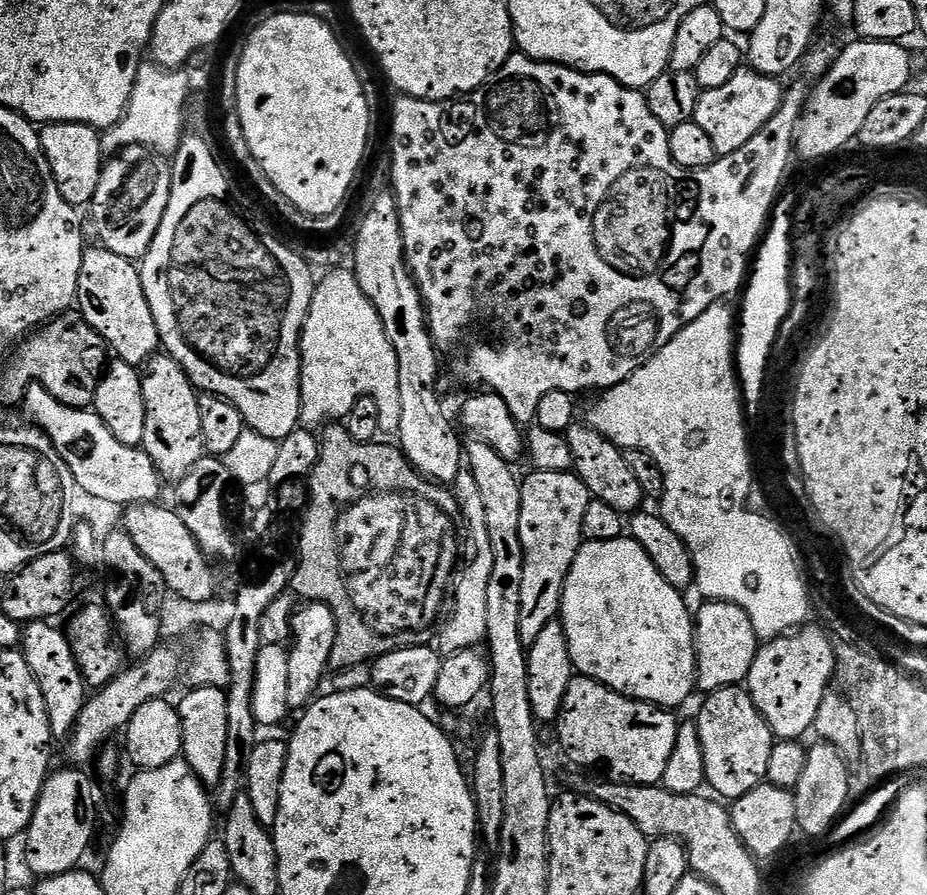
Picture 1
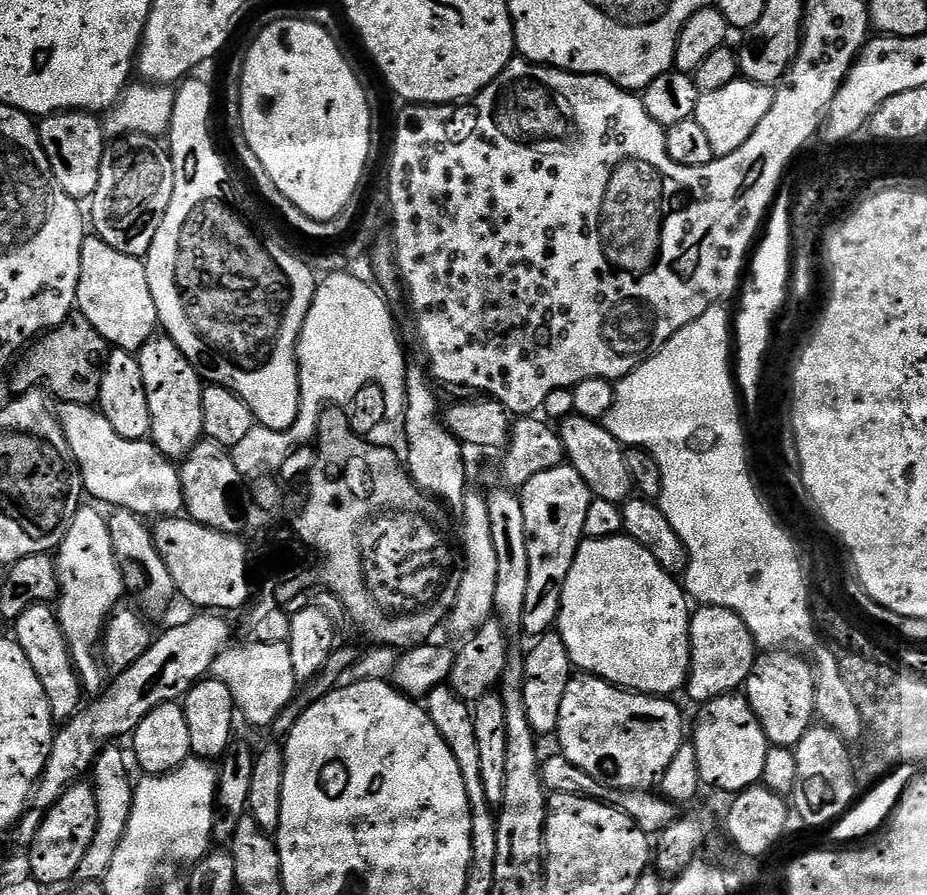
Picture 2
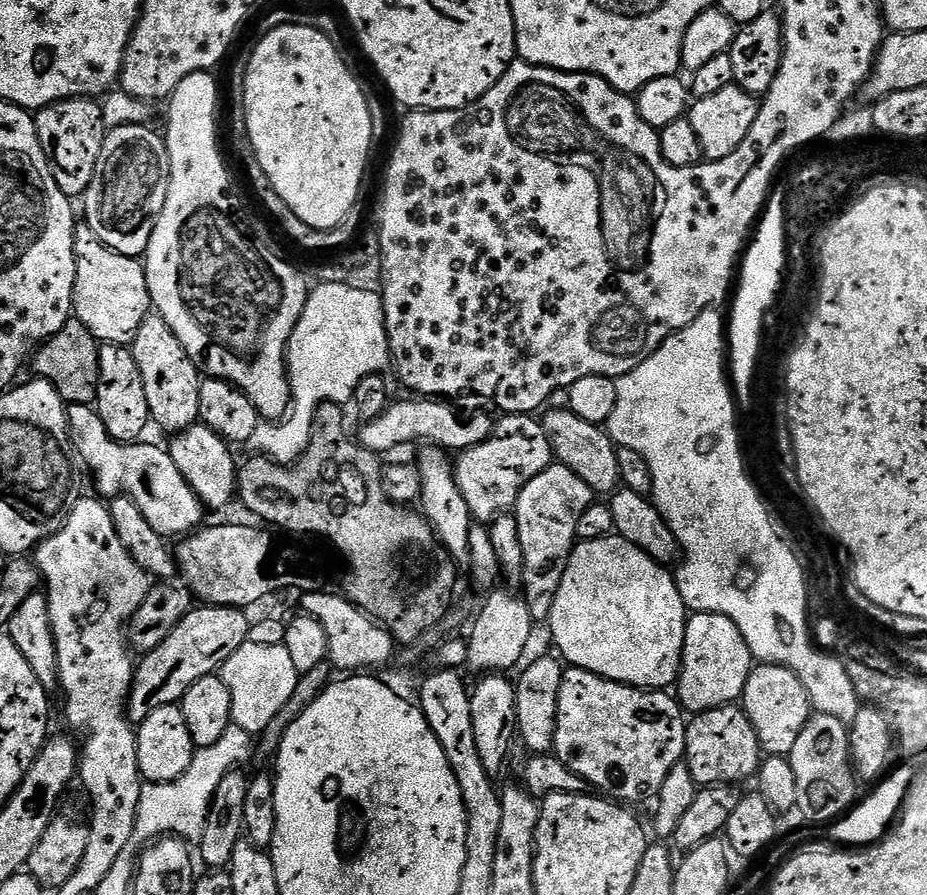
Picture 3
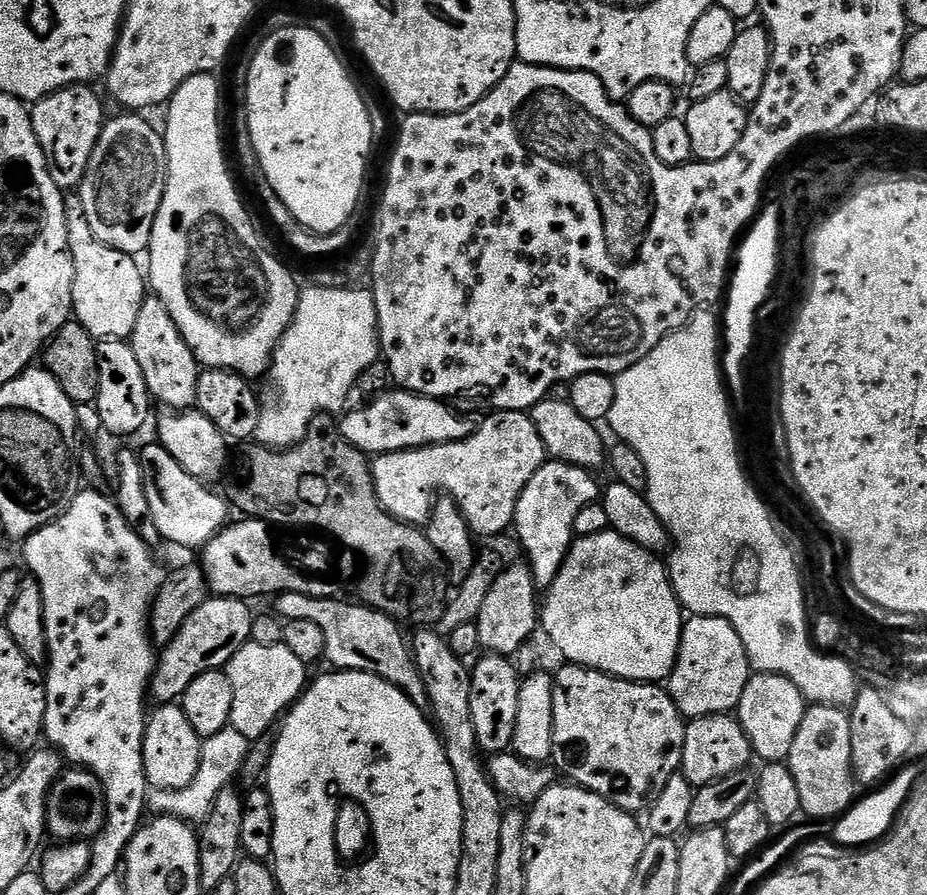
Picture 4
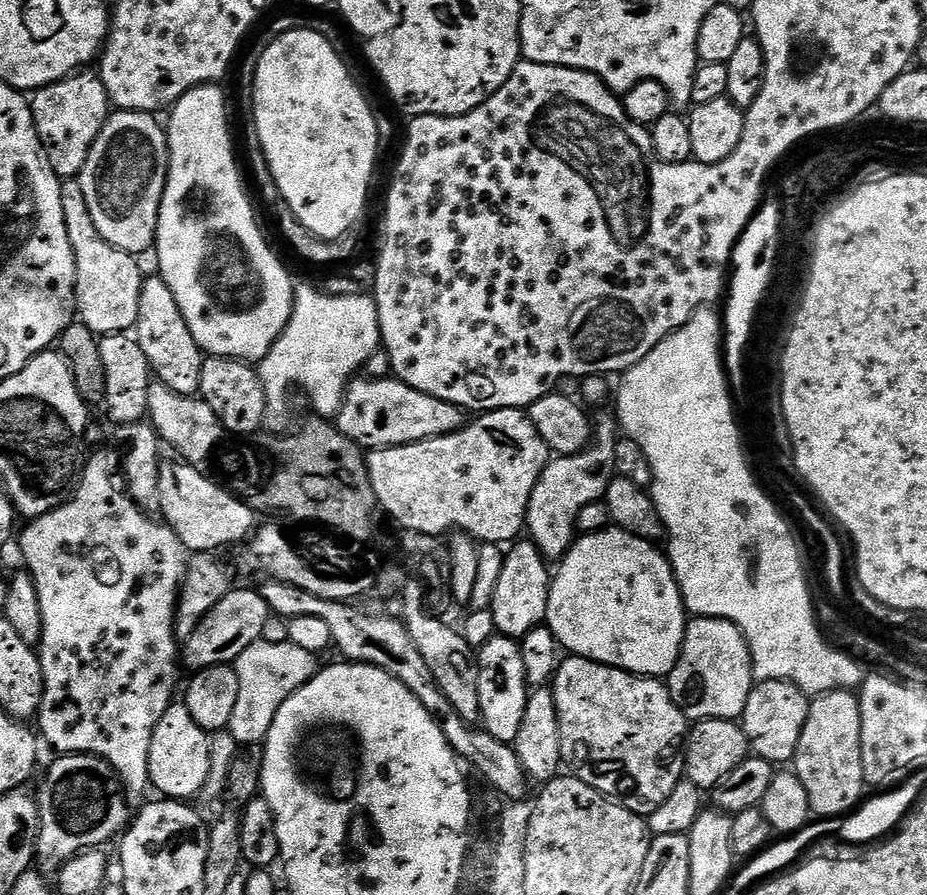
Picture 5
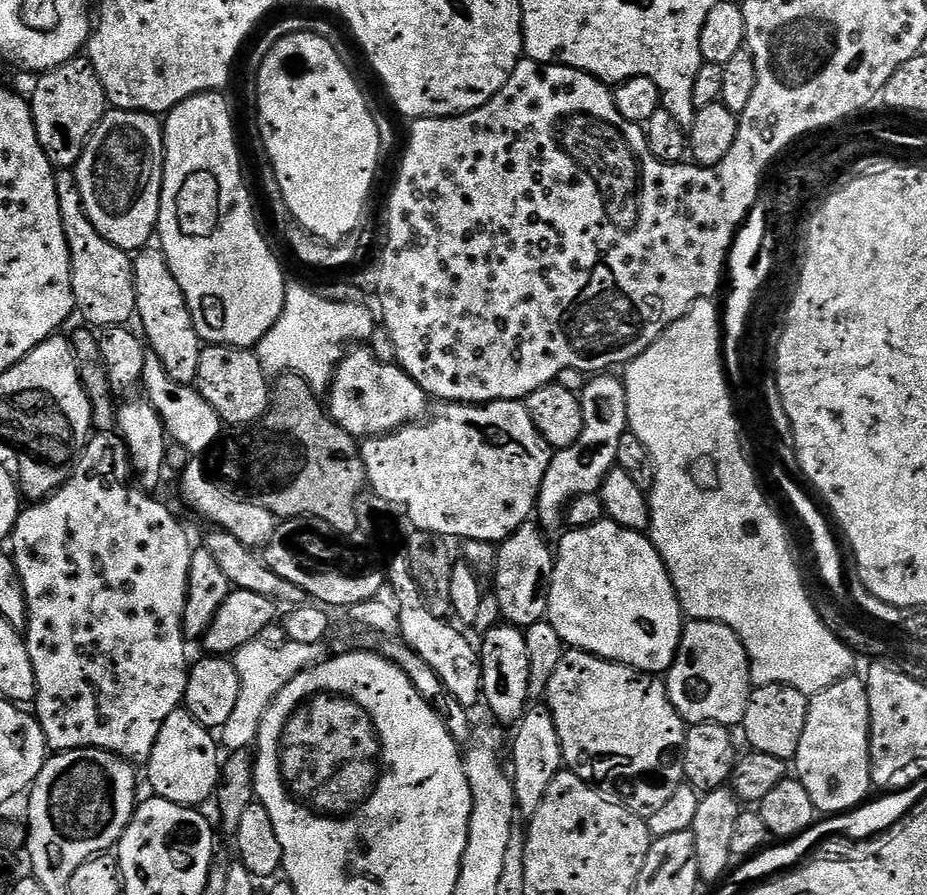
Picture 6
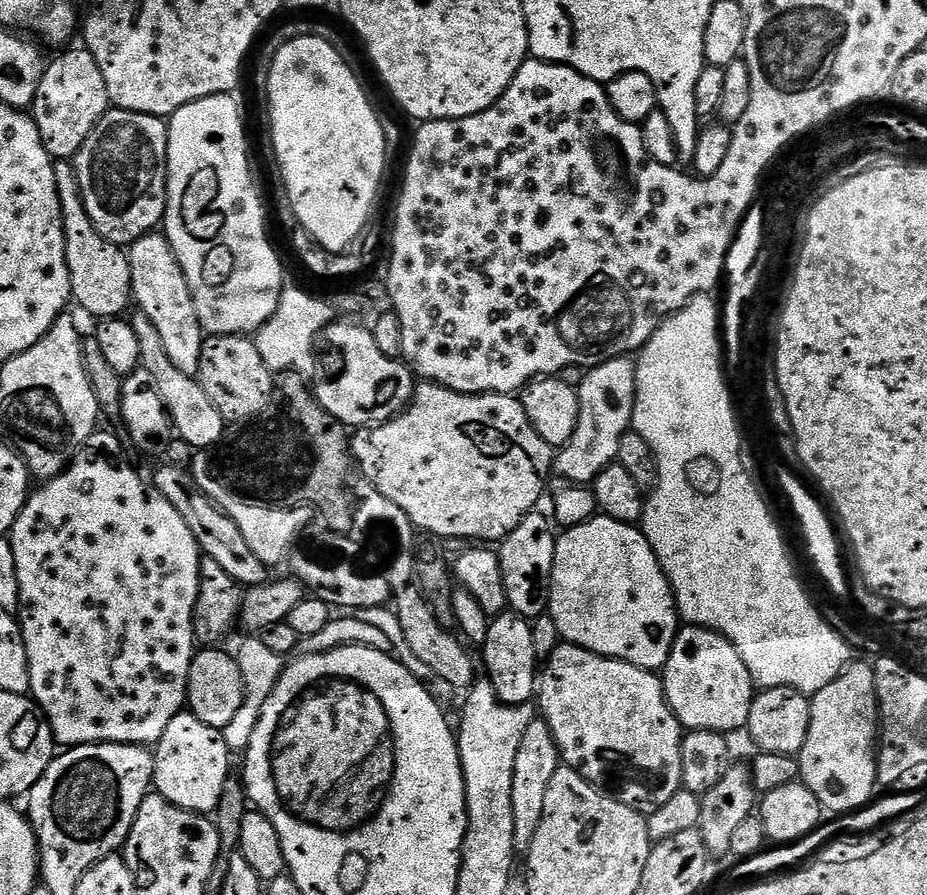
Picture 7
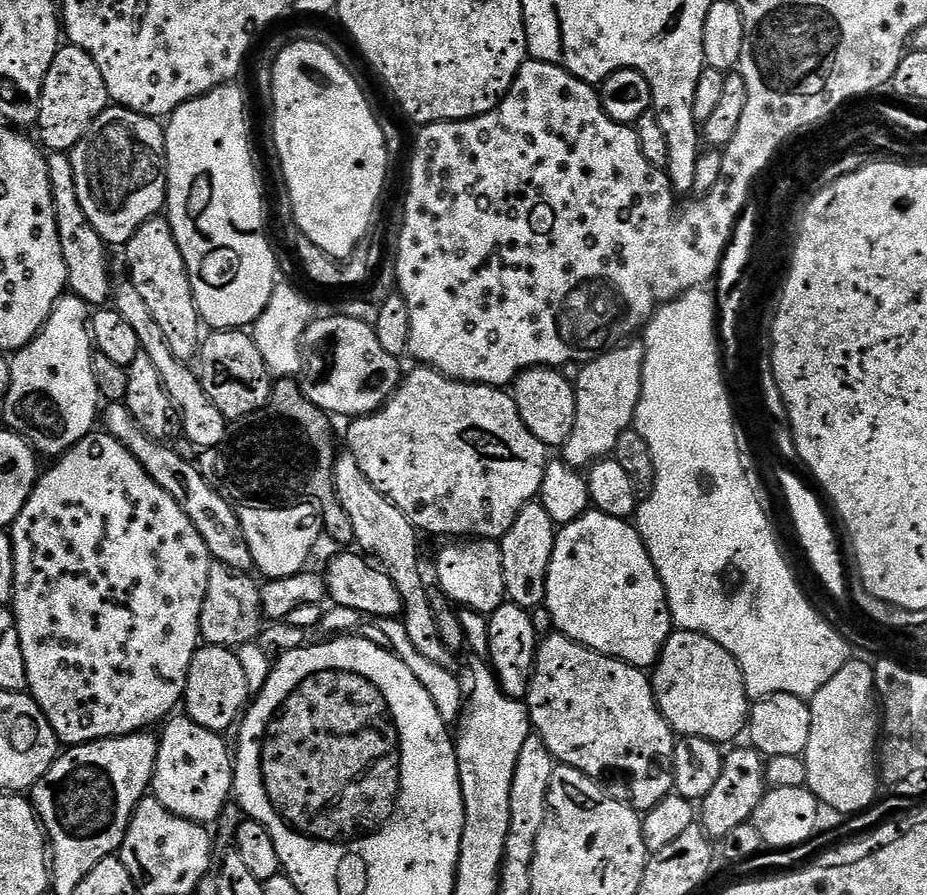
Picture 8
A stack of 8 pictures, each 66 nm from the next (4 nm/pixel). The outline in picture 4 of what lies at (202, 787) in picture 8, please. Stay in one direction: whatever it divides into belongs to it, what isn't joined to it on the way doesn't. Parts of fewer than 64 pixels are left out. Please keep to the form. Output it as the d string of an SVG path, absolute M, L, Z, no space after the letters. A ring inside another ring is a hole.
M179 703L161 704L148 717L144 731L144 769L149 785L153 789L182 790L194 782L194 774L200 769L200 750L202 737L190 726L183 707Z

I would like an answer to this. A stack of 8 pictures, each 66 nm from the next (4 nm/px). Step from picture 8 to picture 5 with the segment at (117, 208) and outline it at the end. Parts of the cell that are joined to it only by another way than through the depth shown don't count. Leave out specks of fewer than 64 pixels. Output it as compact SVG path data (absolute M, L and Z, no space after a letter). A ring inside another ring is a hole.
M113 111L102 126L90 158L78 177L82 194L86 194L86 206L90 206L90 218L98 226L98 234L118 250L141 254L153 247L156 242L156 227L164 187L168 181L168 137L155 115L147 112Z

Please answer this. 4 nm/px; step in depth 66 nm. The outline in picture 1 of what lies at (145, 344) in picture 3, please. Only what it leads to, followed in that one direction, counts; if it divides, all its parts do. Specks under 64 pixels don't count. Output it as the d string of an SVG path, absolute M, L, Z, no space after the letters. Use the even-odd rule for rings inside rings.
M170 355L153 356L146 365L146 371L142 376L142 394L146 406L146 430L142 447L165 481L178 482L206 456L202 442L202 421L198 415L198 389L192 385L186 370L182 370L182 366L178 366L178 362L174 362Z

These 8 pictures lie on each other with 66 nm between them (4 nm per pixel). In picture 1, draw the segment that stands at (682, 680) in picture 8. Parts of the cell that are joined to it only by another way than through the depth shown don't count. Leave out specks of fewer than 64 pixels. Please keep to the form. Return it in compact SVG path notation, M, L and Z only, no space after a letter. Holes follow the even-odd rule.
M709 600L701 603L700 609L694 612L696 630L696 686L701 693L717 692L723 688L734 688L743 685L750 674L750 666L754 666L758 637L754 630L754 622L750 622L750 614L742 610L742 606L734 606L730 602Z

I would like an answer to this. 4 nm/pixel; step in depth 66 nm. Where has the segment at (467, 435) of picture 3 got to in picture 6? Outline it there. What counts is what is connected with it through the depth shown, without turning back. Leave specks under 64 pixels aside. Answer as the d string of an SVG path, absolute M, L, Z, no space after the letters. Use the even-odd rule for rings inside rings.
M368 346L353 347L345 355L326 393L326 411L332 421L357 438L386 436L423 421L429 415L428 404L430 397L414 378L410 378L410 374L402 371L397 363L387 364L374 358Z

